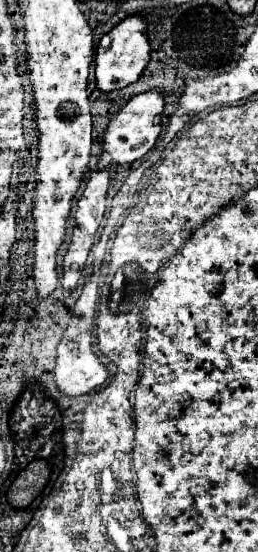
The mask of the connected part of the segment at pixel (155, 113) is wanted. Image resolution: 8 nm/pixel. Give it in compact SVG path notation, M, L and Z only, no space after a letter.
M147 90L143 94L135 94L119 114L115 114L107 126L103 138L103 154L99 160L99 168L109 168L109 164L127 164L137 158L143 158L157 142L161 132L161 118L165 108L165 94L161 90Z

